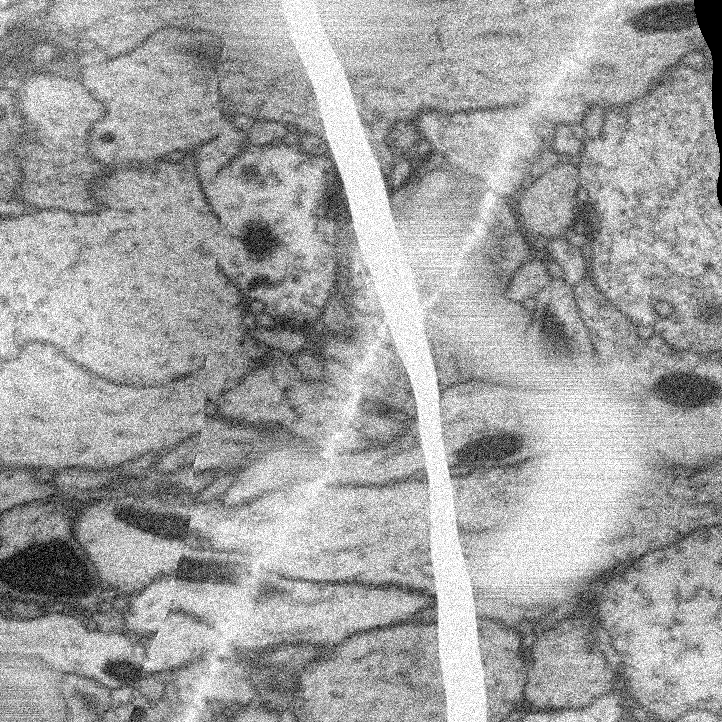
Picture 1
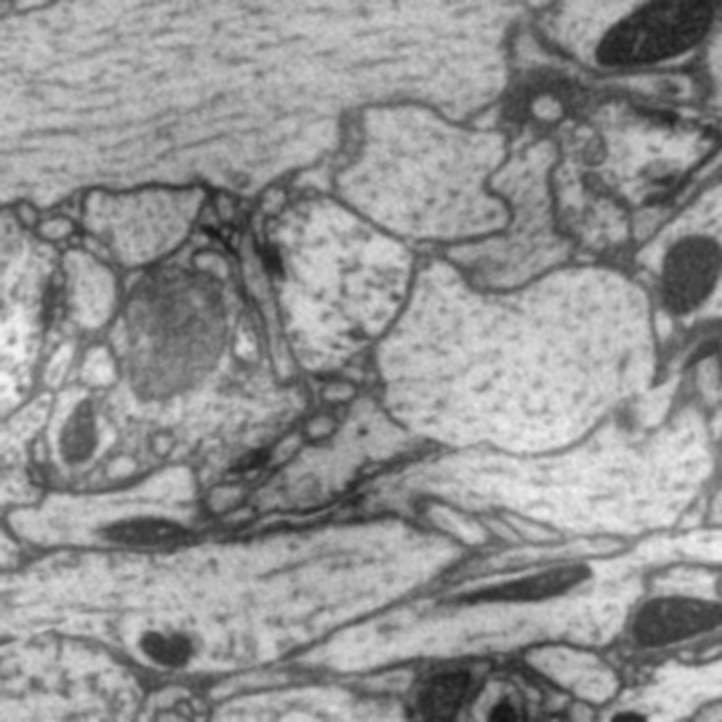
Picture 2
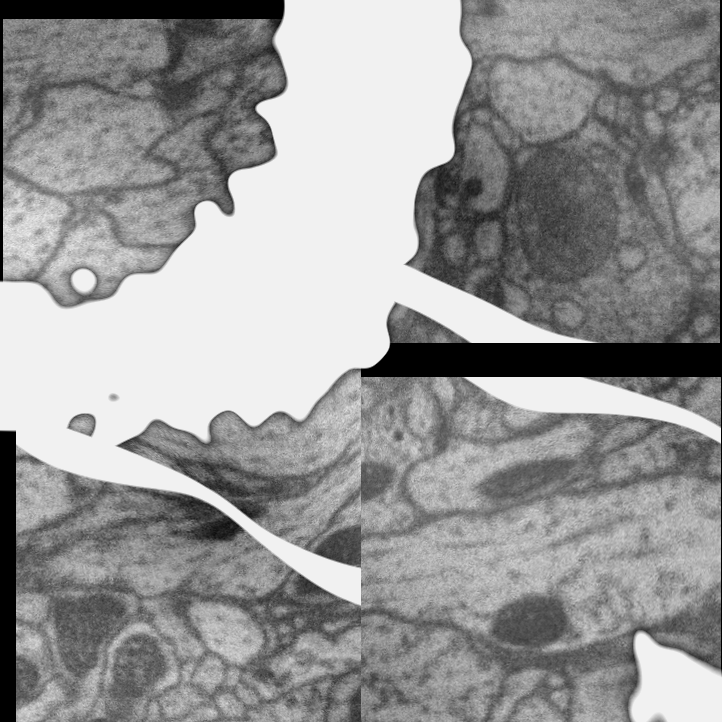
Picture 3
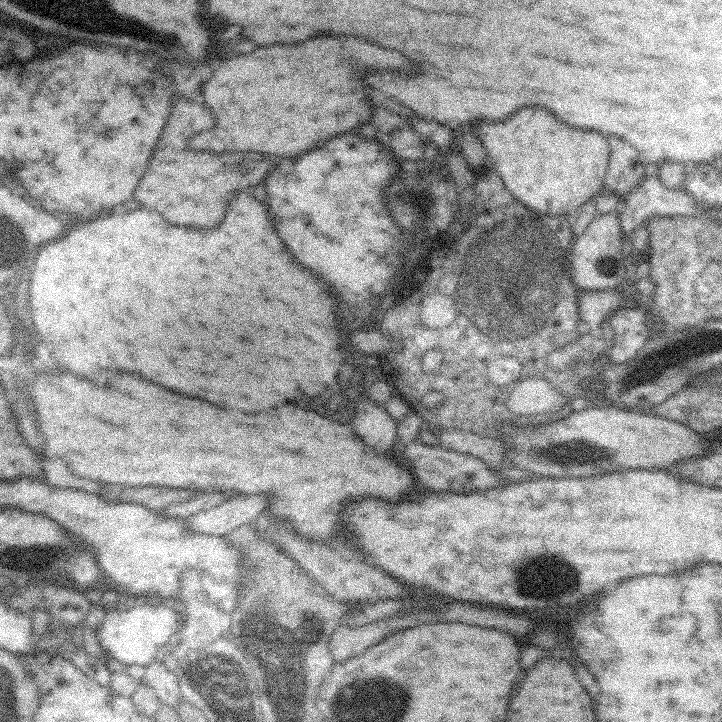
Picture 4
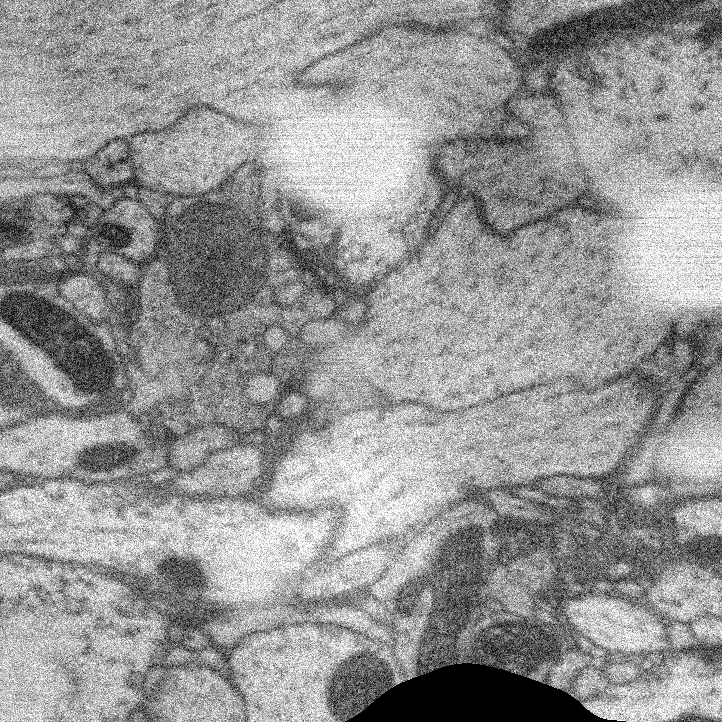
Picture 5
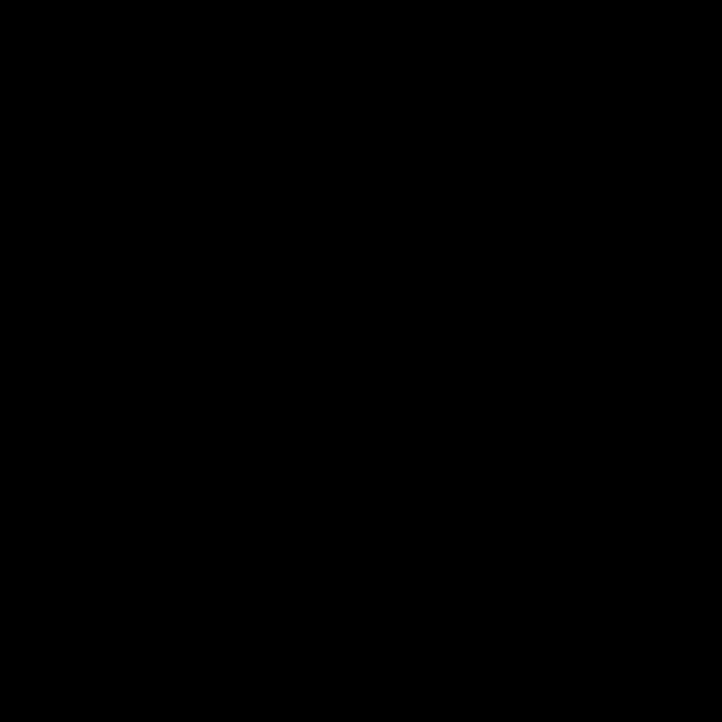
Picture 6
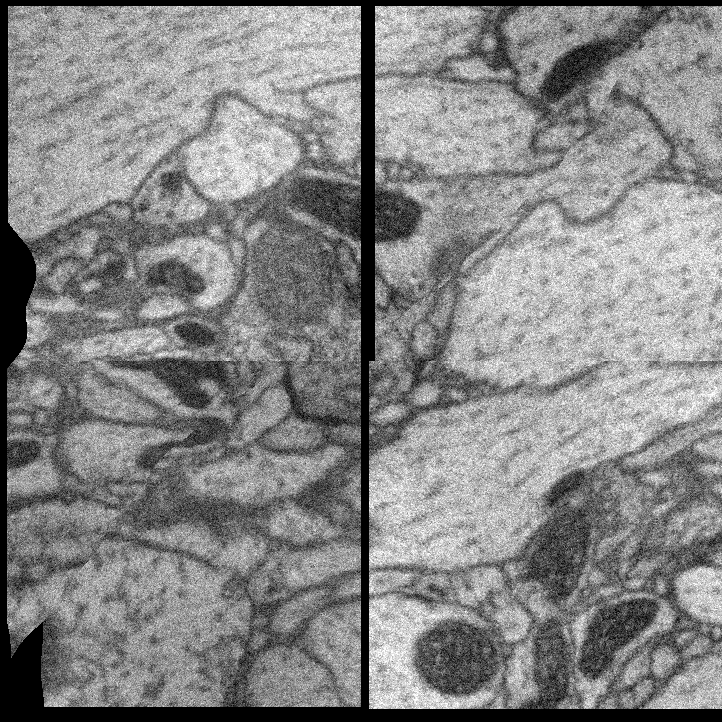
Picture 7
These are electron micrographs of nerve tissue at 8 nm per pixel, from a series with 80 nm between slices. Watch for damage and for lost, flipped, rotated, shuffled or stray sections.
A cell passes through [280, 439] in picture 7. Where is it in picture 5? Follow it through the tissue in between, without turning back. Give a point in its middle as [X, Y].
[191, 451]

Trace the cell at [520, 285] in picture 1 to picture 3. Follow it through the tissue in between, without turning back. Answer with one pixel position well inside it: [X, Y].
[489, 238]

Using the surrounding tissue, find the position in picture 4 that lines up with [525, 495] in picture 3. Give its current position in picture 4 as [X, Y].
[542, 467]

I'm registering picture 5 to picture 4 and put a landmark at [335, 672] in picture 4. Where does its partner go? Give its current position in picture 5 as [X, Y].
[391, 649]

